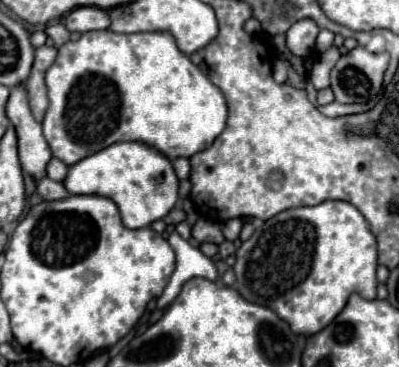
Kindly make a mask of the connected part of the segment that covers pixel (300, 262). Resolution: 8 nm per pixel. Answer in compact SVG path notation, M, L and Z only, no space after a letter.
M322 201L312 207L296 207L264 221L254 235L236 251L234 289L250 303L276 311L296 335L322 331L346 305L352 293L376 299L376 237L370 233L364 215L348 201Z

